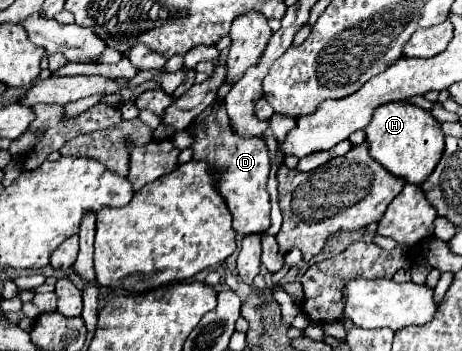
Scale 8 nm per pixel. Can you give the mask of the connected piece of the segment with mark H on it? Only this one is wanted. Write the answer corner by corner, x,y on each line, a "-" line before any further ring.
405,101
385,103
377,107
371,117
371,123
365,127
365,135
369,153
375,161
379,161
393,175
417,185
421,185
425,177
429,177
429,173
435,169
445,147
441,123
429,111

